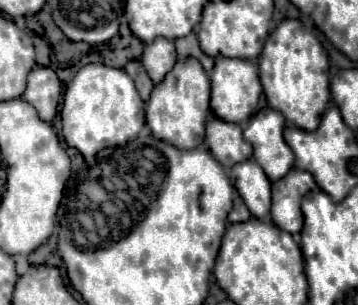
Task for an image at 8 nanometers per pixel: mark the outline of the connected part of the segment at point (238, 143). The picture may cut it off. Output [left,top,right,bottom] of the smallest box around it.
[205,118,253,168]

